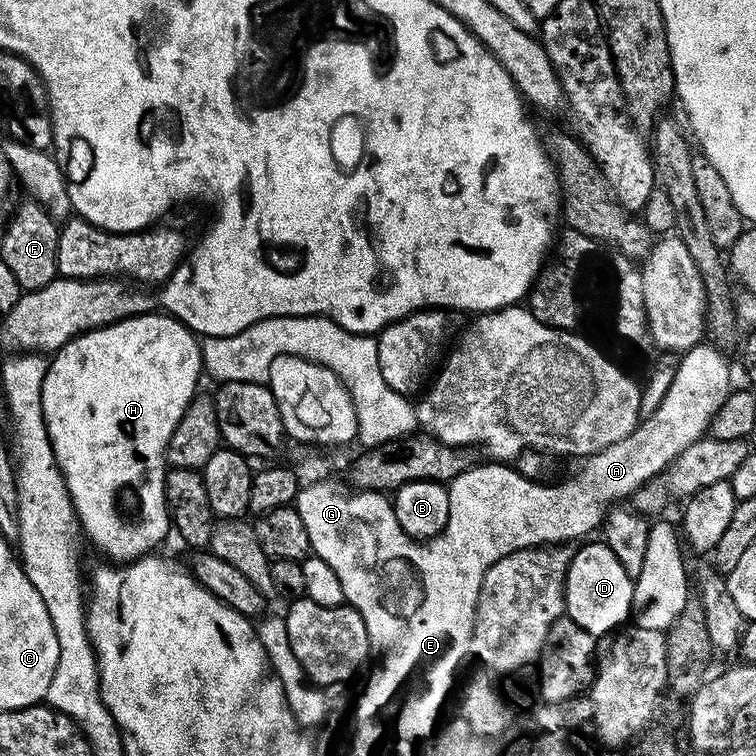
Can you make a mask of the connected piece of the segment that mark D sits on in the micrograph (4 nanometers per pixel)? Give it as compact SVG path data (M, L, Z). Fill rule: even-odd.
M588 544L580 550L578 548L573 553L568 567L565 588L566 614L584 630L598 638L614 629L617 631L634 607L634 584L635 581L626 574L611 545Z

